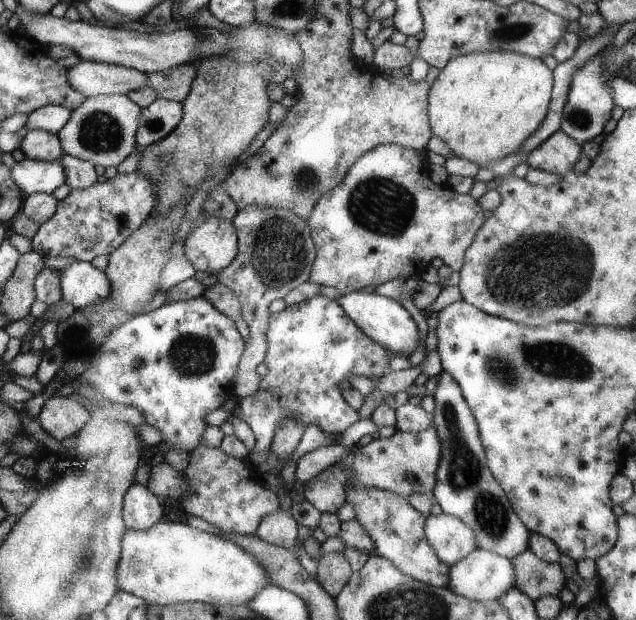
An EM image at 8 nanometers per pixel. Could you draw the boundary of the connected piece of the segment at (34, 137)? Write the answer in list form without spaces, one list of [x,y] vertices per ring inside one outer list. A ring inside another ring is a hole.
[[[41,129],[28,131],[19,149],[25,158],[42,161],[59,161],[66,153],[58,134]]]

